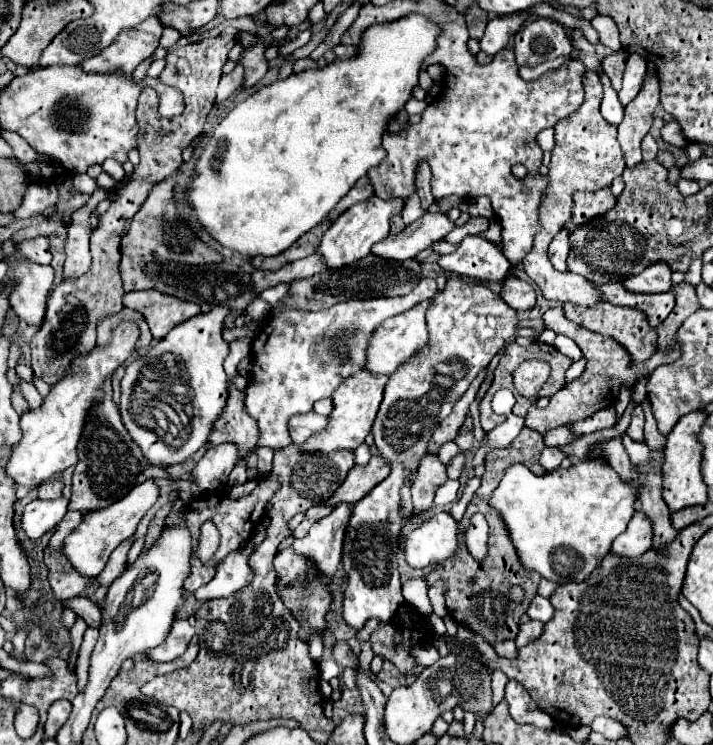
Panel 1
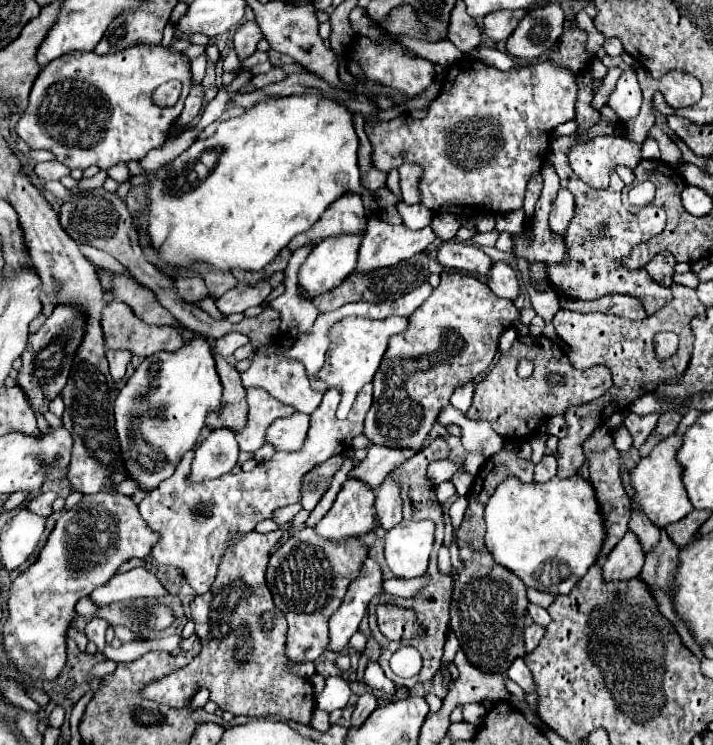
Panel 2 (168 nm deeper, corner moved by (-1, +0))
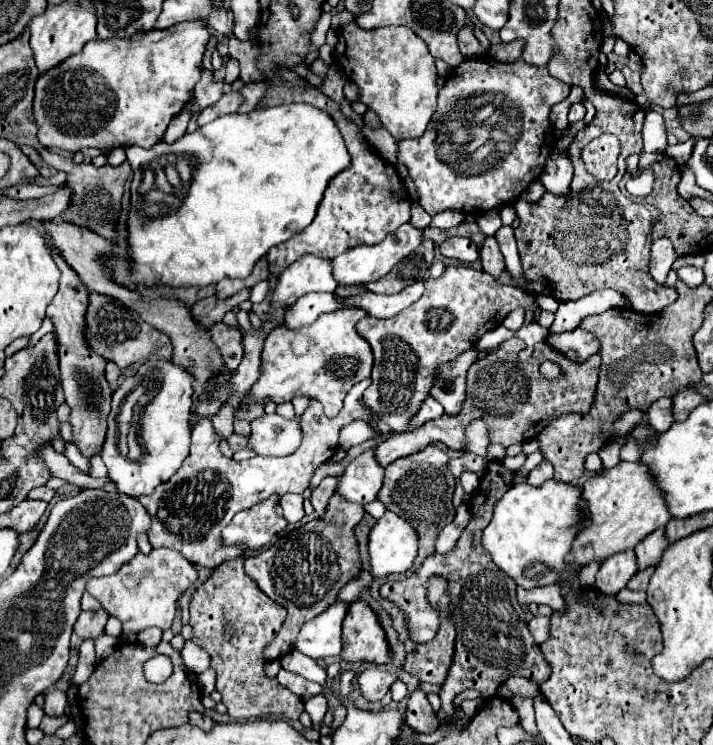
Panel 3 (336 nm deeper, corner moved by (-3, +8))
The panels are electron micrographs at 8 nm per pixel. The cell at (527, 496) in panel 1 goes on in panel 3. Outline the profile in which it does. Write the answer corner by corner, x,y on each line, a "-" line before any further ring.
546,481
542,487
528,483
512,485
498,501
490,525
484,529
482,543
492,555
492,561
524,589
552,585
564,569
564,557
572,543
572,533
580,517
576,505
580,503
580,489
560,481

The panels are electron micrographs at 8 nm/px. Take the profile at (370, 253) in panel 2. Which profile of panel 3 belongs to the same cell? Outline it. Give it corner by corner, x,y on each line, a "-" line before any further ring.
404,223
402,227
398,227
394,233
390,233
382,243
378,245
362,245
356,249
350,249
346,253
342,253
340,257
336,257
332,261
332,275
336,279
336,283
340,287
352,287
352,285
366,285
370,281
376,281
380,277
384,277
398,261
402,261
404,257
408,257
416,245
420,245
422,241
422,229
412,227
410,223

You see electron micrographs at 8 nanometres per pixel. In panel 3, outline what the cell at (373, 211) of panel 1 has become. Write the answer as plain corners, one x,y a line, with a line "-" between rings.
302,257
294,261
278,277
278,285
270,299
270,309
288,309
302,295
314,291
334,291
336,281
332,279
332,261
322,261
320,257

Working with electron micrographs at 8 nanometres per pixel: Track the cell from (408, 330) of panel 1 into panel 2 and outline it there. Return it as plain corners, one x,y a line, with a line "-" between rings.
346,317
338,325
334,325
334,329
330,331
332,345
326,353
326,365
322,367
320,377
328,383
328,387
342,389
342,401
336,411
340,419
348,417
356,393
374,379
374,373
378,371
382,357
388,349
390,337
404,333
406,329
408,329
408,317
388,317
382,321
374,321
366,317

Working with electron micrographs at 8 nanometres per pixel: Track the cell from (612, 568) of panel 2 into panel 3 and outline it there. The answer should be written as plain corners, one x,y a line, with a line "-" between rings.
634,551
616,553
616,557
600,565
600,571
596,573
596,589
604,595
616,595
620,589
626,587
626,583
632,579
636,571
638,569

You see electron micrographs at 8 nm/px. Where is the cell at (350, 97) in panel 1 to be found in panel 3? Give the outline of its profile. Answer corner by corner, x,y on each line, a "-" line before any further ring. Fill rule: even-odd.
288,103
288,105
278,105
278,107
270,107
264,111
252,111
250,115
222,115
216,121
198,127
194,133
186,133
184,137
180,137
174,143
166,143
160,141
150,149
144,147
126,147
126,155
128,161
132,165
134,171
134,179
132,179
132,197
130,197
130,213
126,219
126,227
128,227
128,261
130,261
130,281
133,285
142,285
142,287
170,287
170,289
178,289
178,287
206,287
206,285
216,285
218,281
222,281
224,277
230,279
244,279
248,277
248,273
252,271
254,263
268,253
270,247
288,241
292,235
300,233
308,223
312,223
314,215
316,215
316,207
322,199
322,193
328,185
328,181
344,171
350,165
350,155
346,151
346,145
340,137
340,131
336,129
336,123
320,109
312,107
312,105
298,105
298,103
-
150,173
154,175
154,183
150,193
146,193
142,189
142,181
144,175

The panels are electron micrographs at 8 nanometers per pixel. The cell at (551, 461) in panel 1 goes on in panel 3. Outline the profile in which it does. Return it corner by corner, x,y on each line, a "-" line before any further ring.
542,461
538,467
534,467
534,469
530,471
530,475
528,475
526,483
528,483
528,485
532,485
532,487
540,487
544,481
552,479
552,475
554,475
552,465
550,465
548,461

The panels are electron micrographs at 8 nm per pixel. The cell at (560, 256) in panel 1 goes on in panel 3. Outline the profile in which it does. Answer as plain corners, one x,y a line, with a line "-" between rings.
556,151
544,167
544,173
540,175
542,185
550,193
568,193
568,183
572,181
572,163
566,155
566,151

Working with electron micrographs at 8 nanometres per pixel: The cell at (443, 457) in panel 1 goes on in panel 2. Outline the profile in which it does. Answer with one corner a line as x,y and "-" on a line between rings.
456,473
456,475
452,477
452,483
456,485
460,497
466,497
466,495
468,495
472,481
474,481
474,477
472,477
470,473

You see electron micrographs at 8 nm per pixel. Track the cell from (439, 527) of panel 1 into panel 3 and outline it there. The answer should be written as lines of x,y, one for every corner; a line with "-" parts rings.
386,511
368,533
368,555
374,577
406,573
418,555
416,531
402,517

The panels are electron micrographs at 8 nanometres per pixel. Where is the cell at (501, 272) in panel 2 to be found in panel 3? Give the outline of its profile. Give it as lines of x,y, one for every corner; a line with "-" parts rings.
486,237
484,243
478,247
478,251
480,251
482,269
498,279
500,273
504,271
504,259
502,259
502,253
500,253
500,247
498,247
496,239
494,237

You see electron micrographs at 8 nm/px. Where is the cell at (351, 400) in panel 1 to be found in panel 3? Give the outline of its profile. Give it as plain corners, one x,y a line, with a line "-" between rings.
364,379
360,383
356,383
346,399
344,399
344,407
342,411
336,415
336,417
326,417
324,411
320,409
320,403
318,401
310,401
308,409
300,415
300,429
302,429
302,443
300,447
292,453
292,455
286,455
286,457
252,457
252,459
246,459
246,461
234,461
234,459
226,459
220,449
218,449
218,443
220,443
220,437
216,437
216,429
212,427
212,421
210,419
202,419
194,429
192,429
192,445
190,445
190,455
184,459
182,467
164,483
160,483
150,495
144,495
140,497
138,501
146,507
148,515
152,517
152,523
150,523
150,529
148,529
148,541
152,547
170,547
170,549
176,549
180,551
188,561
192,561
194,565
200,565
200,567
218,567
220,563
224,561
232,561
234,557
218,557
218,541
220,541
220,533
222,529
232,521
232,517
240,511
240,509
250,509
254,507
256,503
260,501
266,501
272,493
302,493
316,467
322,465
324,461
328,461
336,449
338,449
338,433
344,425
356,421
356,419
368,419
370,413
368,409
364,409
360,405
360,397
362,393
366,391
366,387
370,385
370,379

